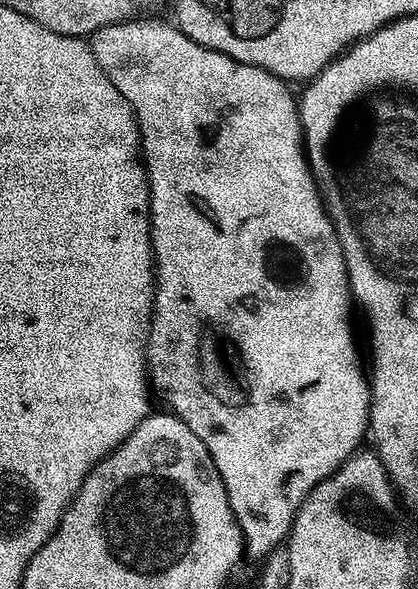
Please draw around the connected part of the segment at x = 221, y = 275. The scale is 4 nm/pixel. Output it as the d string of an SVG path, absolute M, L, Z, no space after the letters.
M141 17L118 25L106 25L106 29L98 29L90 37L90 46L98 65L102 65L106 77L110 77L110 81L114 81L114 89L118 89L118 93L122 93L122 97L126 97L126 101L132 106L132 112L136 115L136 123L140 127L142 162L144 170L148 172L148 204L150 205L150 217L152 218L152 253L154 256L154 278L156 280L156 298L152 300L152 325L148 329L148 345L146 348L148 378L151 390L157 396L160 394L168 402L167 410L171 414L177 415L186 425L190 425L190 429L194 429L194 433L198 433L202 445L206 445L206 449L222 477L222 485L228 494L230 509L234 513L241 531L244 532L244 550L249 556L252 554L257 561L260 561L273 554L279 548L276 547L279 543L281 546L287 540L292 529L292 520L296 518L296 510L301 507L310 492L322 480L335 473L363 444L360 442L363 441L364 435L366 439L369 434L370 383L366 378L365 368L364 371L360 368L360 355L356 352L356 339L352 336L352 323L348 320L348 314L351 313L352 307L354 311L354 300L348 285L348 270L344 264L342 245L336 236L332 218L328 216L328 210L324 207L324 200L320 198L320 189L316 186L315 177L312 176L312 168L308 165L308 156L304 149L304 130L300 124L300 108L297 96L295 94L292 96L292 91L288 88L291 86L266 69L258 69L254 65L239 63L230 57L226 57L226 53L218 53L214 49L206 49L202 45L198 45L198 41L186 37L186 33L182 33L175 22L163 23L160 19L152 18Z

